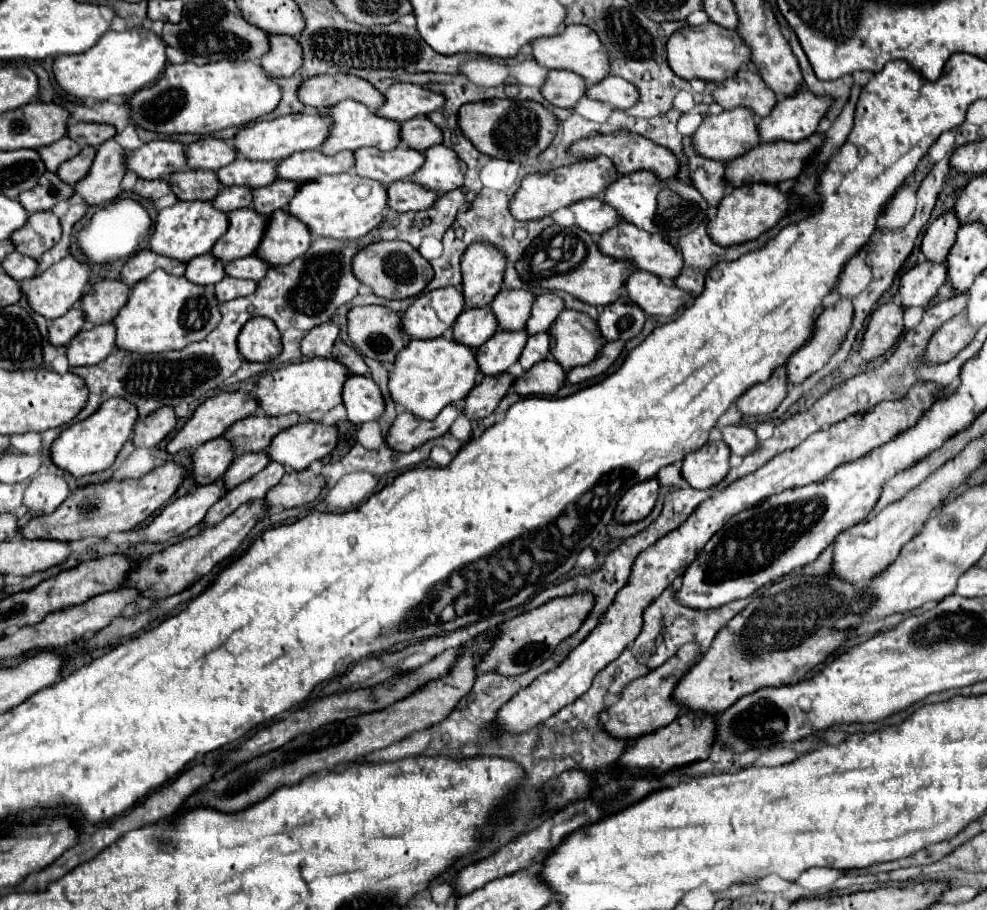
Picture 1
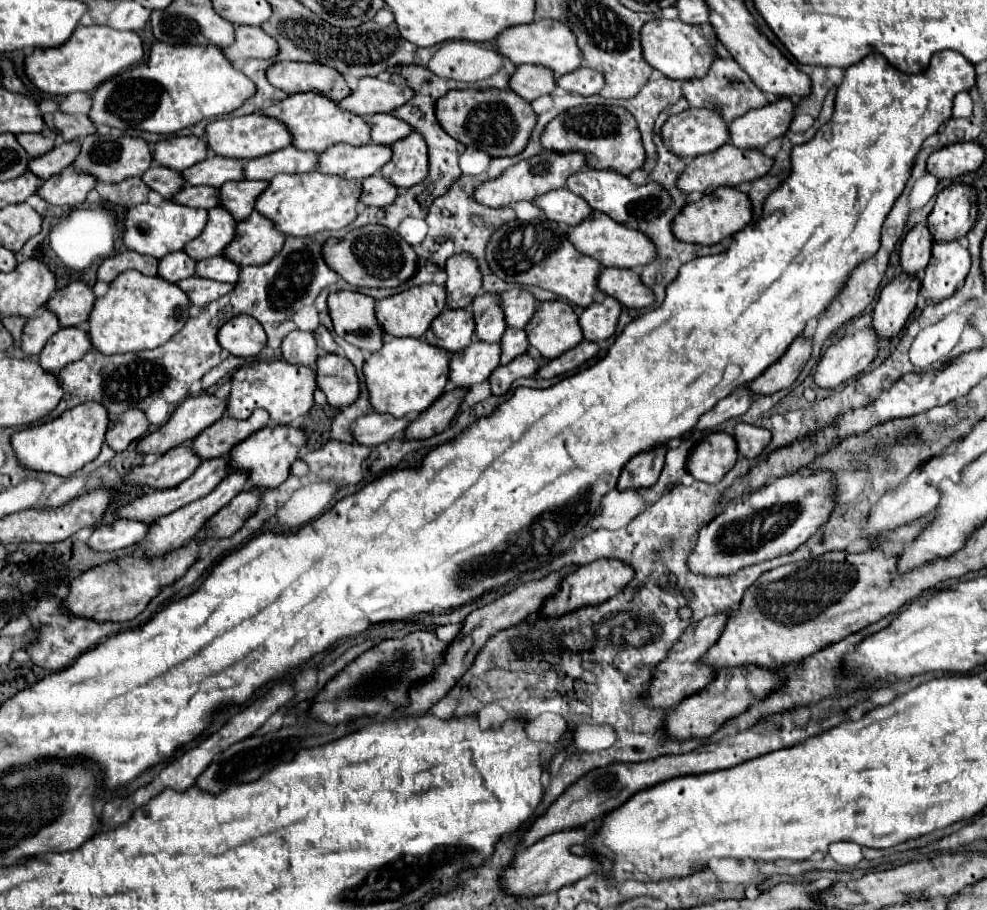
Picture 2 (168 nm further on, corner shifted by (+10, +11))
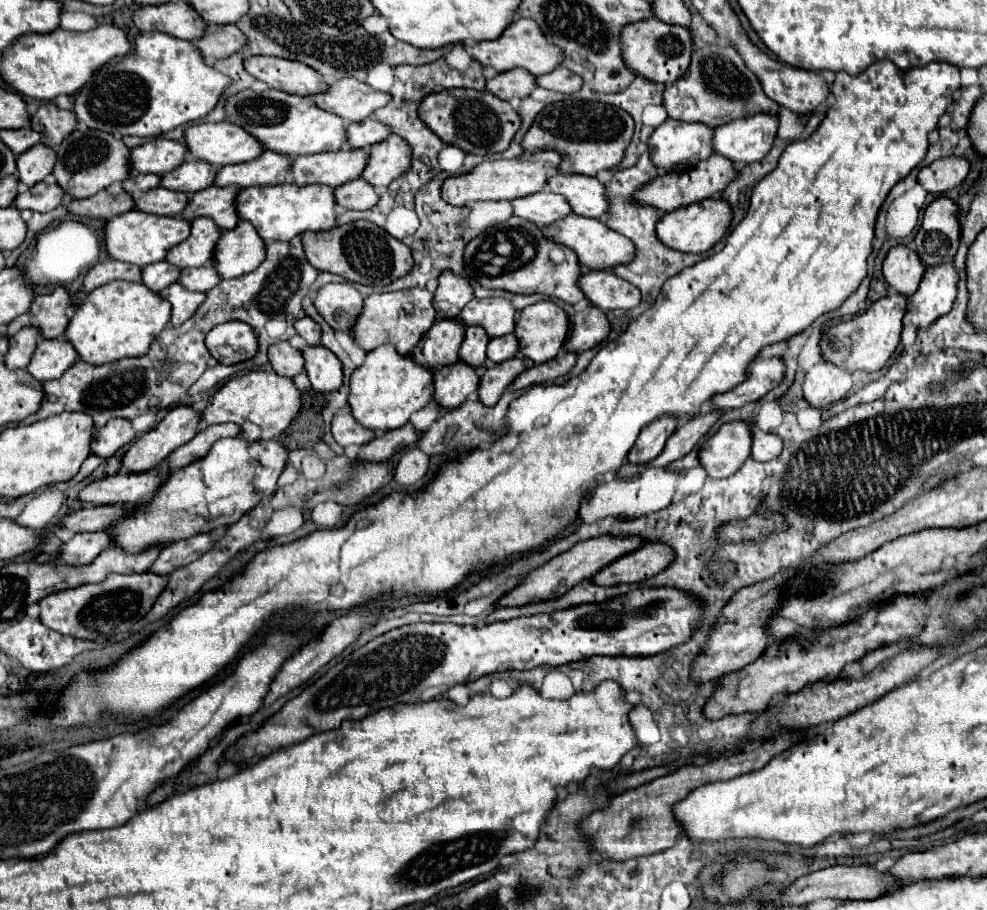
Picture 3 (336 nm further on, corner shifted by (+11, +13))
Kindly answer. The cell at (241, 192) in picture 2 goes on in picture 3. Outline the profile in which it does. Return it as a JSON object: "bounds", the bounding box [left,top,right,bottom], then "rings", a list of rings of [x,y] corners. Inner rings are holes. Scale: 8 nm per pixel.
{"bounds":[182,187,240,231],"rings":[[[206,187],[190,197],[188,207],[184,209],[182,217],[192,221],[196,217],[212,217],[214,223],[226,231],[238,225],[240,217],[236,215],[236,195],[240,187]]]}

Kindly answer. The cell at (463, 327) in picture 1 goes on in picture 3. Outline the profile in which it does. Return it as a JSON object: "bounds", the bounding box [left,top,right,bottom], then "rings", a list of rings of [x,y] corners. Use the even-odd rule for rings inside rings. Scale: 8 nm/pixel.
{"bounds":[412,319,466,369],"rings":[[[460,319],[436,321],[412,351],[412,359],[428,369],[456,363],[464,331],[466,327],[460,327]]]}

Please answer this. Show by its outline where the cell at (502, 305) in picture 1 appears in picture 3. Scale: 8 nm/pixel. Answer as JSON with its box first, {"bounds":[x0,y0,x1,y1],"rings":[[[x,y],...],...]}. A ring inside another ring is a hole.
{"bounds":[460,327,490,367],"rings":[[[468,327],[464,343],[460,347],[460,361],[472,365],[472,367],[486,367],[486,347],[490,343],[490,337],[484,335],[482,327]]]}

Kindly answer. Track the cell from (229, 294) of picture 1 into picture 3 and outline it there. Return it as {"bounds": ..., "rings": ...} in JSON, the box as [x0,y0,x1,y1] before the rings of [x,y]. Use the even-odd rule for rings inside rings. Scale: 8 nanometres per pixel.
{"bounds":[160,283,206,327],"rings":[[[174,283],[174,285],[166,287],[164,291],[160,291],[160,295],[172,303],[172,321],[170,323],[174,327],[178,327],[186,319],[190,319],[190,315],[204,303],[206,293],[184,291],[184,287],[180,287],[180,283]]]}

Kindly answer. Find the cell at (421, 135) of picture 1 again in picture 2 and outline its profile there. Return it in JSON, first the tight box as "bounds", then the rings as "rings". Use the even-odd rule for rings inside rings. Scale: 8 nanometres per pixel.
{"bounds":[365,113,411,145],"rings":[[[379,113],[365,117],[369,129],[371,129],[371,141],[377,145],[393,145],[397,139],[407,137],[411,133],[409,125],[405,121],[397,121],[391,113]]]}

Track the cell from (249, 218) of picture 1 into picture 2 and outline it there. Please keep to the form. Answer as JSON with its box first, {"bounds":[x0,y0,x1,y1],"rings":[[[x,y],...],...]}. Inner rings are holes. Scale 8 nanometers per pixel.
{"bounds":[183,209,235,261],"rings":[[[209,209],[209,219],[207,225],[203,229],[203,233],[189,241],[183,251],[193,259],[193,261],[203,261],[215,255],[221,255],[225,245],[229,245],[229,241],[233,239],[235,233],[235,221],[233,217],[229,217],[229,213],[225,213],[225,209]]]}

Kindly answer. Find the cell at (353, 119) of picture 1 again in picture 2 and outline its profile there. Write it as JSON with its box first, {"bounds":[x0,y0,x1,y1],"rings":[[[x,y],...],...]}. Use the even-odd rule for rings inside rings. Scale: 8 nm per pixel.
{"bounds":[259,93,369,153],"rings":[[[295,93],[259,113],[283,123],[291,133],[291,145],[299,151],[323,153],[329,145],[335,143],[349,145],[369,143],[369,127],[365,125],[365,121],[361,117],[353,117],[353,113],[343,113],[341,109],[337,109],[335,101],[329,101],[319,93]]]}

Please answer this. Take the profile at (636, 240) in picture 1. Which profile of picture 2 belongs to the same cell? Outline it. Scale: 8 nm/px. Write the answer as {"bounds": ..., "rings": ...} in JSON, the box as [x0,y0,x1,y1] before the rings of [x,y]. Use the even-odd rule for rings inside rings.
{"bounds":[567,213,653,269],"rings":[[[591,213],[579,225],[567,227],[567,237],[583,255],[593,257],[603,267],[619,267],[619,269],[637,269],[653,261],[653,245],[649,245],[649,237],[637,233],[637,229],[627,229],[621,223],[609,221],[603,213]]]}

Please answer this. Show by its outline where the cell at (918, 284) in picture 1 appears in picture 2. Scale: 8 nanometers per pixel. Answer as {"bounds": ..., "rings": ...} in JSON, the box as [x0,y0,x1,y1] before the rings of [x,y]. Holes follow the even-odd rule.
{"bounds":[871,275,919,339],"rings":[[[899,275],[891,279],[875,303],[871,329],[877,333],[877,339],[893,339],[905,327],[911,317],[919,297],[919,277]]]}

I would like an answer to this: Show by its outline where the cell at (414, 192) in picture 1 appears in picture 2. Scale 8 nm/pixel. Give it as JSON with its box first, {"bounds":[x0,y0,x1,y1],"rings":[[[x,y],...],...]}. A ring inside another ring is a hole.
{"bounds":[359,175,397,207],"rings":[[[371,175],[369,179],[361,181],[361,195],[359,201],[365,207],[387,207],[397,197],[395,185],[385,181],[381,175]]]}

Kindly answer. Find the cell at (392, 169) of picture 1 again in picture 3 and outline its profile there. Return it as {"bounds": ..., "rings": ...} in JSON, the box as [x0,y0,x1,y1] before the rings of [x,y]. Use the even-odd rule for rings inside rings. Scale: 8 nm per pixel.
{"bounds":[292,149,368,187],"rings":[[[340,149],[322,151],[316,155],[296,157],[292,163],[292,179],[298,185],[324,183],[330,187],[340,187],[362,175],[368,165],[368,149]]]}

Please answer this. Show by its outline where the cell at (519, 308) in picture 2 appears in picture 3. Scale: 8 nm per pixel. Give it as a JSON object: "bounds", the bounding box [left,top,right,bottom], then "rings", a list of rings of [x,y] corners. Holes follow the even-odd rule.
{"bounds":[460,297,516,337],"rings":[[[504,297],[472,299],[460,313],[464,325],[480,325],[490,337],[512,333],[516,327],[516,309]]]}

